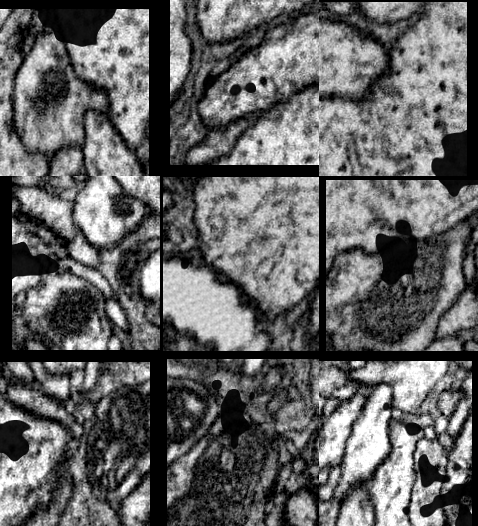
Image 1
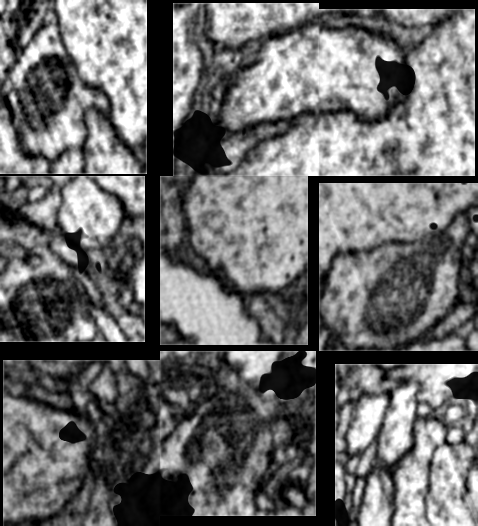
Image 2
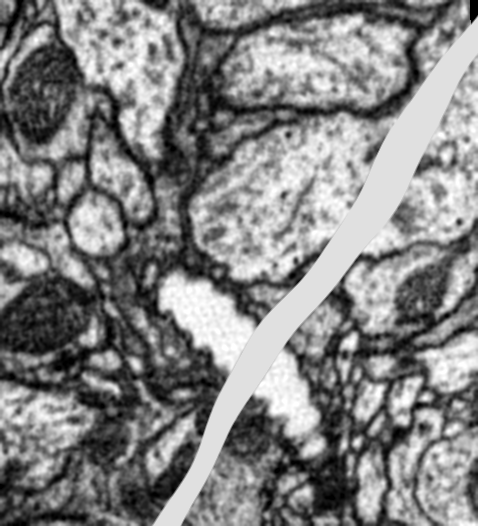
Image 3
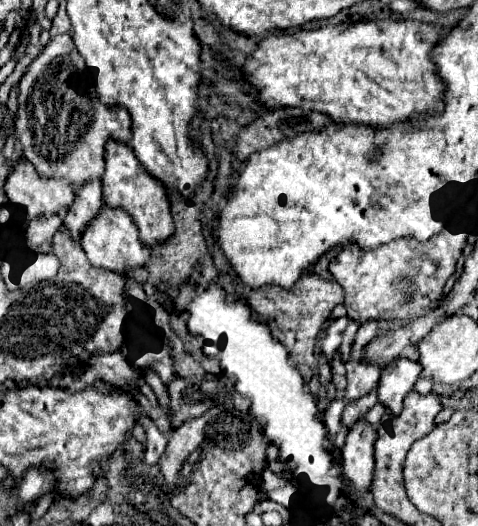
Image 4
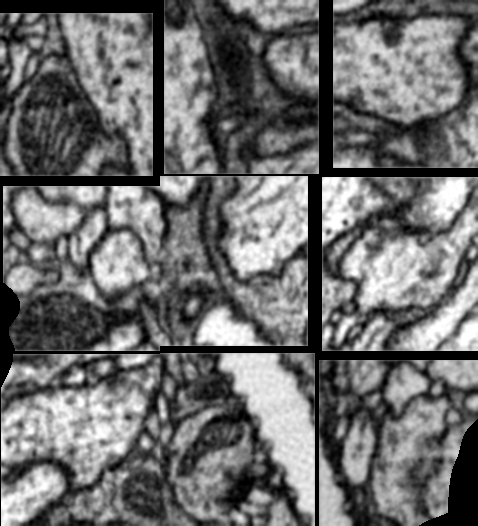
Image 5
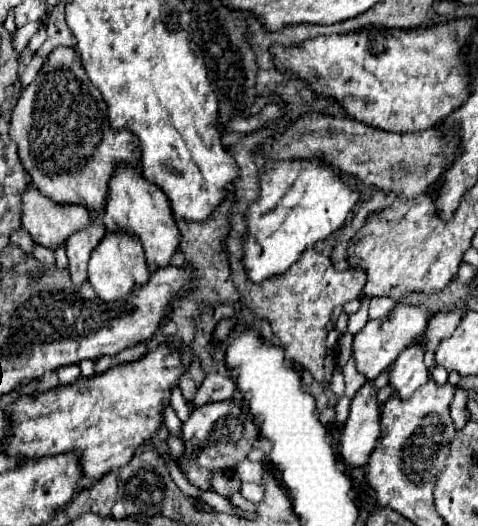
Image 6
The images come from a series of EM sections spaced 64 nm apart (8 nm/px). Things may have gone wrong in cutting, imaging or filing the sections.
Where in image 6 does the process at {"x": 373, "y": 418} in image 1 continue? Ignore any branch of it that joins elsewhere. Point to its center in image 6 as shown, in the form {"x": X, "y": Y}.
{"x": 408, "y": 372}

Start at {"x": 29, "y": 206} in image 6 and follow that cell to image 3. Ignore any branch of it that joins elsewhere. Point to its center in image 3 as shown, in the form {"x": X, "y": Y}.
{"x": 31, "y": 181}

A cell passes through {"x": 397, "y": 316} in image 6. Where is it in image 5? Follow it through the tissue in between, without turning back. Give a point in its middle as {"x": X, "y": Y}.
{"x": 367, "y": 367}

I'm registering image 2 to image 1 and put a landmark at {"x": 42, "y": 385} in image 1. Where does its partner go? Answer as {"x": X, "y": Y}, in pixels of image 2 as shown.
{"x": 55, "y": 384}

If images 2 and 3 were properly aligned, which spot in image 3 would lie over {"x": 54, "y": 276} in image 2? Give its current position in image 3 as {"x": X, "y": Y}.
{"x": 63, "y": 282}

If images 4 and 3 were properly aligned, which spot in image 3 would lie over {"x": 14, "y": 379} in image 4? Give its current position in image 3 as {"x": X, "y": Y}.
{"x": 4, "y": 374}

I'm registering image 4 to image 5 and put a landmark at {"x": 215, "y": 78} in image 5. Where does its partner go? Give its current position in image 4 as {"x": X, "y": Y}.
{"x": 211, "y": 80}

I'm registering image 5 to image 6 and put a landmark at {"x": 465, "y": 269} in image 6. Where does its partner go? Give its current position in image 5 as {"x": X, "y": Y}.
{"x": 468, "y": 270}

